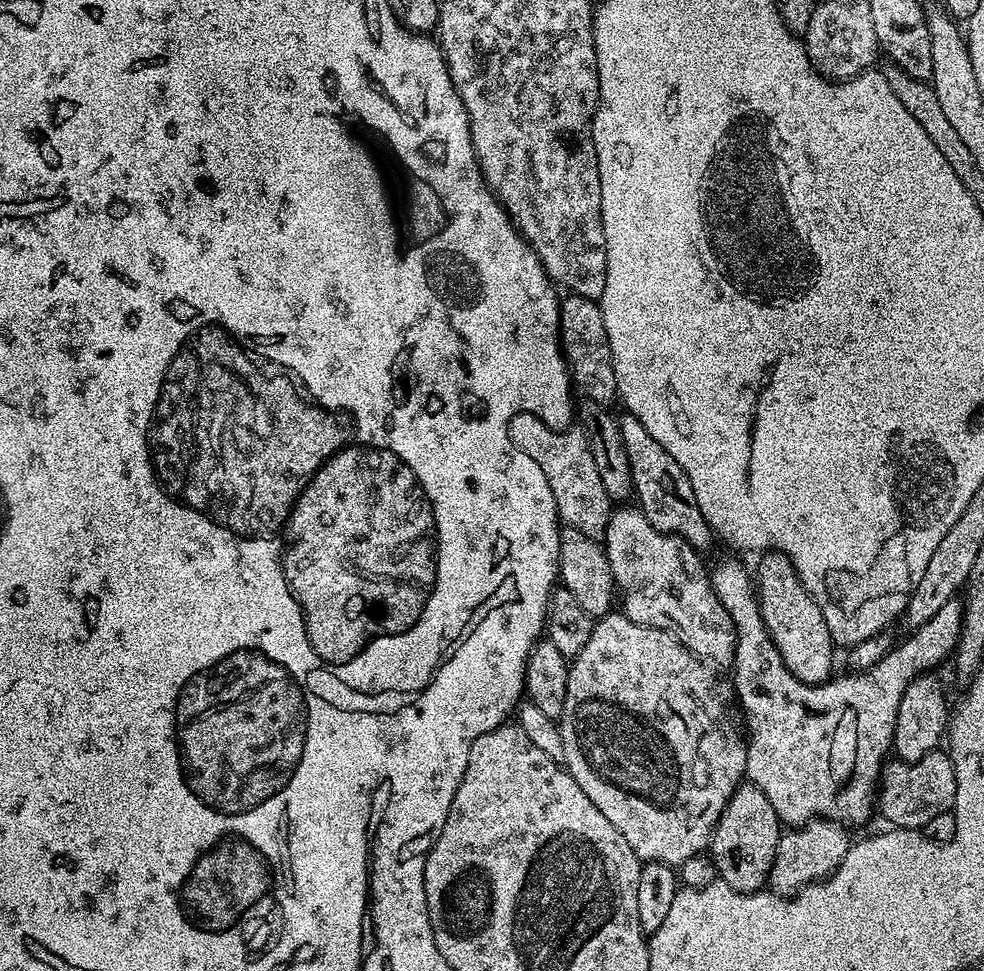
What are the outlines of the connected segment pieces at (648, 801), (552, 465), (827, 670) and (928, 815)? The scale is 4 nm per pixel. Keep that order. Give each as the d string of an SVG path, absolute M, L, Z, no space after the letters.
M623 614L599 617L593 623L590 642L586 642L586 646L577 656L571 657L566 682L566 702L558 721L562 734L562 750L566 750L563 765L574 778L574 782L582 786L586 798L590 798L590 802L594 802L594 806L598 806L598 810L602 810L607 820L617 828L618 834L622 834L622 838L630 842L630 850L634 850L641 862L662 862L679 866L690 858L701 855L711 845L712 830L726 810L734 790L745 779L748 757L746 725L731 679L727 675L719 676L716 672L719 671L713 665L695 656L666 630L651 628L648 624L635 624Z
M520 412L508 423L508 433L518 446L542 469L542 474L550 482L550 494L554 494L556 510L567 527L578 530L593 538L603 537L609 518L614 511L613 501L609 500L602 486L602 478L598 478L598 466L594 466L592 451L588 445L588 437L583 431L557 430L542 422L529 412Z
M767 551L759 557L760 565L754 568L754 583L756 586L756 599L760 602L762 622L768 631L768 637L774 642L786 670L794 674L804 684L823 684L833 675L832 672L832 648L834 641L830 634L830 626L826 626L826 618L822 618L822 610L818 602L802 586L790 558L781 552Z
M936 749L916 763L887 761L881 769L878 786L878 812L891 827L922 830L935 815L951 811L956 804L957 778L952 759L945 751Z

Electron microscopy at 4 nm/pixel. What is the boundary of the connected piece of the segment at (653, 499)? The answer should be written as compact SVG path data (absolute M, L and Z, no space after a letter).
M624 414L619 417L619 422L622 442L626 446L626 458L630 458L634 500L650 526L654 526L654 530L682 538L697 550L710 547L714 541L712 527L706 522L702 510L698 510L694 500L694 486L690 486L690 478L686 478L682 466L678 466L678 462L674 462L674 458L662 450L662 445L646 431L642 422L638 422L638 418Z

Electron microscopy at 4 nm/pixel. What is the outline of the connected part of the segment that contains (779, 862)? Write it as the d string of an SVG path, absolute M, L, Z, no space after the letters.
M823 818L785 831L778 842L774 866L768 876L771 891L776 894L795 894L807 884L815 884L817 880L825 880L831 876L848 853L848 832L845 825Z

